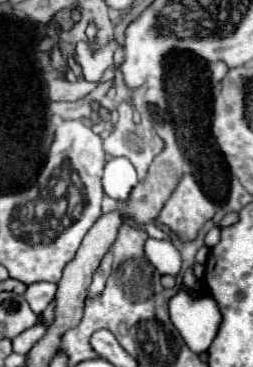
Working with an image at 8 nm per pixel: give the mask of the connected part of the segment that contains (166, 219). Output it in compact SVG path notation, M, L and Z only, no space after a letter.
M191 174L183 176L173 196L161 208L157 222L167 226L181 242L197 238L199 230L215 214L215 204L201 192Z

